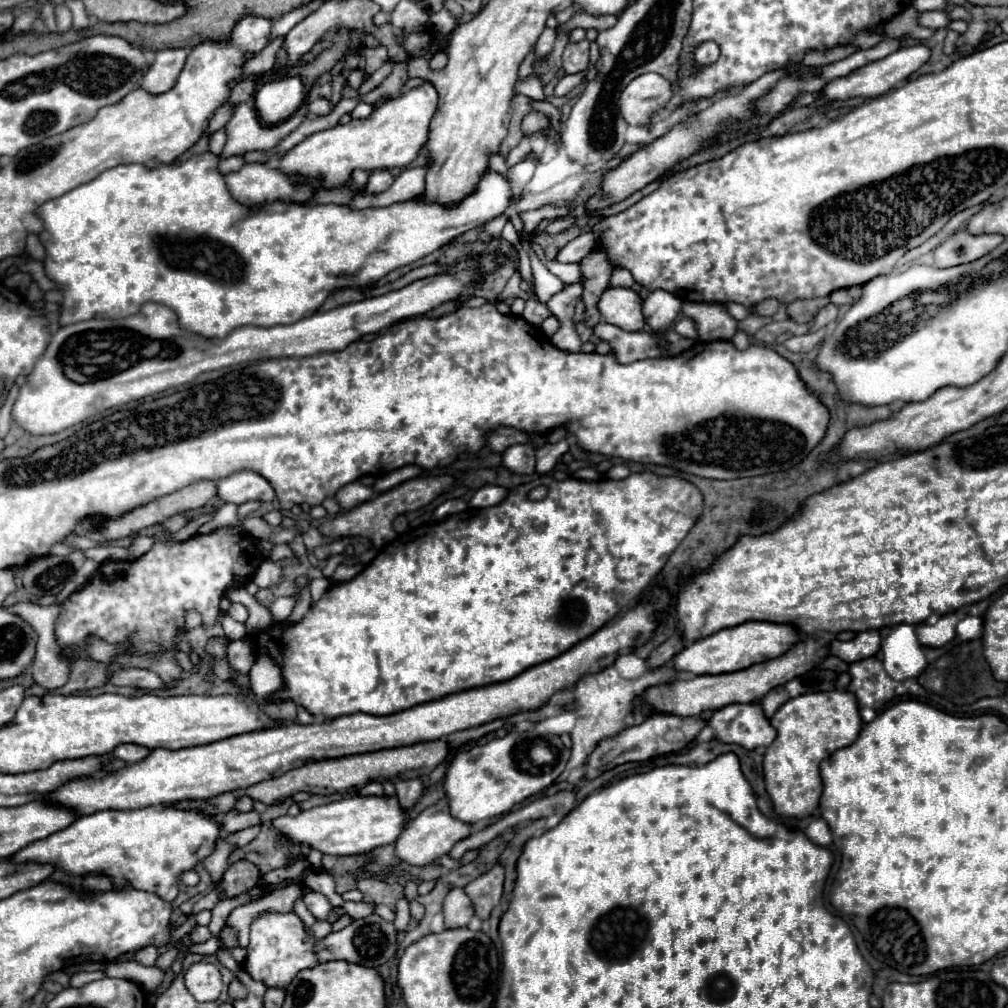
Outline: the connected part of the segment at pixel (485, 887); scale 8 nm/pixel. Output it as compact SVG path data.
M496 864L490 872L478 876L476 880L472 880L464 888L464 892L468 894L468 898L472 900L474 914L480 920L486 920L490 916L492 908L500 902L502 884L504 884L504 868L500 864Z

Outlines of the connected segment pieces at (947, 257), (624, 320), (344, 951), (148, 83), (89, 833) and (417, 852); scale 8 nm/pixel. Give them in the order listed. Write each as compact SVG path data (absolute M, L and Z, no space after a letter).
M960 230L958 234L950 236L946 242L942 242L934 250L934 260L938 268L950 268L958 264L966 264L972 260L978 260L986 256L990 250L1002 244L1000 234L982 234L982 236L972 236L966 234L966 230Z
M608 288L598 302L598 310L606 322L622 330L642 330L646 326L642 298L632 288Z
M372 914L362 920L352 920L344 930L330 932L318 942L318 960L336 962L344 960L350 964L362 964L368 968L378 968L396 954L396 928L392 922L386 922L378 914Z
M172 48L172 50L158 50L154 62L150 64L148 72L142 78L142 88L150 90L152 94L162 94L174 86L182 66L186 62L188 50L186 48Z
M150 806L140 810L102 810L86 818L76 818L68 828L54 832L44 840L36 840L26 848L18 850L8 858L8 862L36 862L36 864L54 864L72 876L86 874L104 874L112 880L114 890L120 890L124 884L130 884L136 890L158 894L162 900L172 902L178 896L178 878L182 872L192 870L200 860L204 860L220 836L220 824L216 816L204 816L198 810L178 810L170 806Z
M440 800L438 804L426 808L406 824L406 828L400 832L400 836L394 842L394 854L400 862L406 862L410 866L426 866L438 860L440 856L448 854L450 848L466 836L470 836L470 824L464 824L452 818L450 812L446 810L446 800Z

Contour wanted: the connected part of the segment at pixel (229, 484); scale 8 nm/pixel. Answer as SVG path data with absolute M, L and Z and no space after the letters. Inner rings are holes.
M246 470L246 472L232 474L230 478L218 480L216 482L216 496L224 502L240 506L250 500L272 502L274 490L270 490L270 484L262 476Z

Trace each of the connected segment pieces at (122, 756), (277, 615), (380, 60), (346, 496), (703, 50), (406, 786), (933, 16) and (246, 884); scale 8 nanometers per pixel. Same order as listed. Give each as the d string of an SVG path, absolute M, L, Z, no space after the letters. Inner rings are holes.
M120 744L112 750L112 758L118 758L118 760L124 760L128 764L134 764L134 762L140 762L142 758L146 758L150 750L144 748L144 746L136 746L136 744Z
M292 596L278 598L270 607L273 620L282 622L287 619L293 611L296 600Z
M376 46L372 50L364 50L362 58L364 58L364 70L368 74L372 74L372 72L376 72L388 60L388 54L386 54L384 46Z
M350 482L350 484L346 484L346 486L342 486L338 492L336 492L336 500L338 500L338 504L342 506L342 508L346 508L346 510L350 510L350 508L354 508L354 506L358 506L358 504L362 504L362 502L368 502L370 498L374 496L374 490L372 490L372 486L366 486L366 484L362 484L362 482Z
M704 42L702 46L696 48L694 60L696 60L696 66L706 66L706 64L716 62L718 56L720 56L720 48L714 42Z
M418 778L410 782L396 782L396 798L402 810L410 810L418 802L420 794L422 794L422 782Z
M940 10L940 12L922 12L920 14L920 24L922 26L928 26L932 30L938 30L938 28L948 28L948 24L952 22L952 18L948 16L948 12Z
M238 860L224 872L224 876L220 880L220 888L224 890L226 898L232 898L232 896L238 896L240 892L256 886L258 880L260 880L258 868L248 860Z

